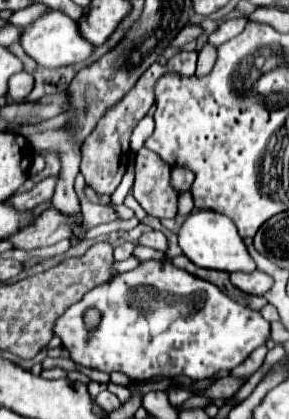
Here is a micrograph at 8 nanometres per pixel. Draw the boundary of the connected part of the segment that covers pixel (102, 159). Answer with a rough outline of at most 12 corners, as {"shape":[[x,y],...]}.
{"shape":[[197,53],[153,63],[83,143],[81,173],[111,195],[129,139],[155,103],[159,75],[195,73]]}

